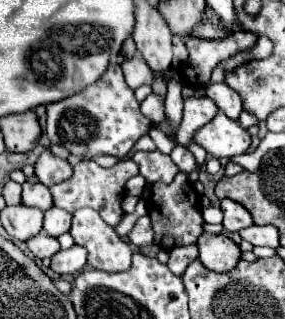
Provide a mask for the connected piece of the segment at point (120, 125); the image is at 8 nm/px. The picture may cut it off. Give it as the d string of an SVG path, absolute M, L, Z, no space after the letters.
M117 63L109 65L109 71L103 73L99 83L83 89L81 93L77 93L73 97L67 97L63 101L47 105L47 125L45 125L45 131L47 131L47 137L49 137L51 145L63 145L71 155L77 155L79 159L93 159L95 155L113 155L117 159L125 159L131 153L133 145L143 135L147 135L149 127L151 127L151 119L147 119L141 113L139 101L135 99L133 89L129 89L129 85L125 83L123 71L121 71L121 67Z

